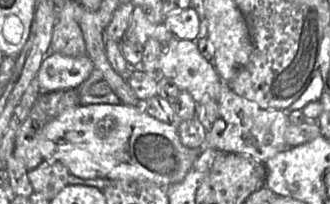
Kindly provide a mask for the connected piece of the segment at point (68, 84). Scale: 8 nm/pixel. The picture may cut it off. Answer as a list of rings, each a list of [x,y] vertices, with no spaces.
[[[51,52],[42,62],[37,74],[40,93],[77,89],[95,69],[86,54],[79,57]]]

